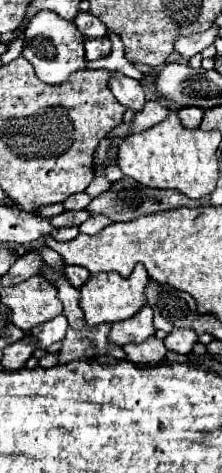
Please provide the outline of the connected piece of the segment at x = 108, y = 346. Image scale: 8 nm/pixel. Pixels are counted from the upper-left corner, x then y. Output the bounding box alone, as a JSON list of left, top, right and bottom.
[40,265,126,363]

